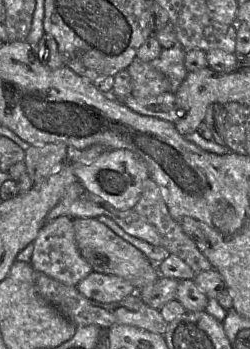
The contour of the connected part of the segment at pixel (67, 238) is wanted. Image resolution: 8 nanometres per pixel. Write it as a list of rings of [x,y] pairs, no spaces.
[[[61,216],[53,222],[45,224],[32,244],[31,267],[35,271],[42,272],[65,285],[77,286],[89,274],[94,272],[78,249],[73,218],[69,216]]]

